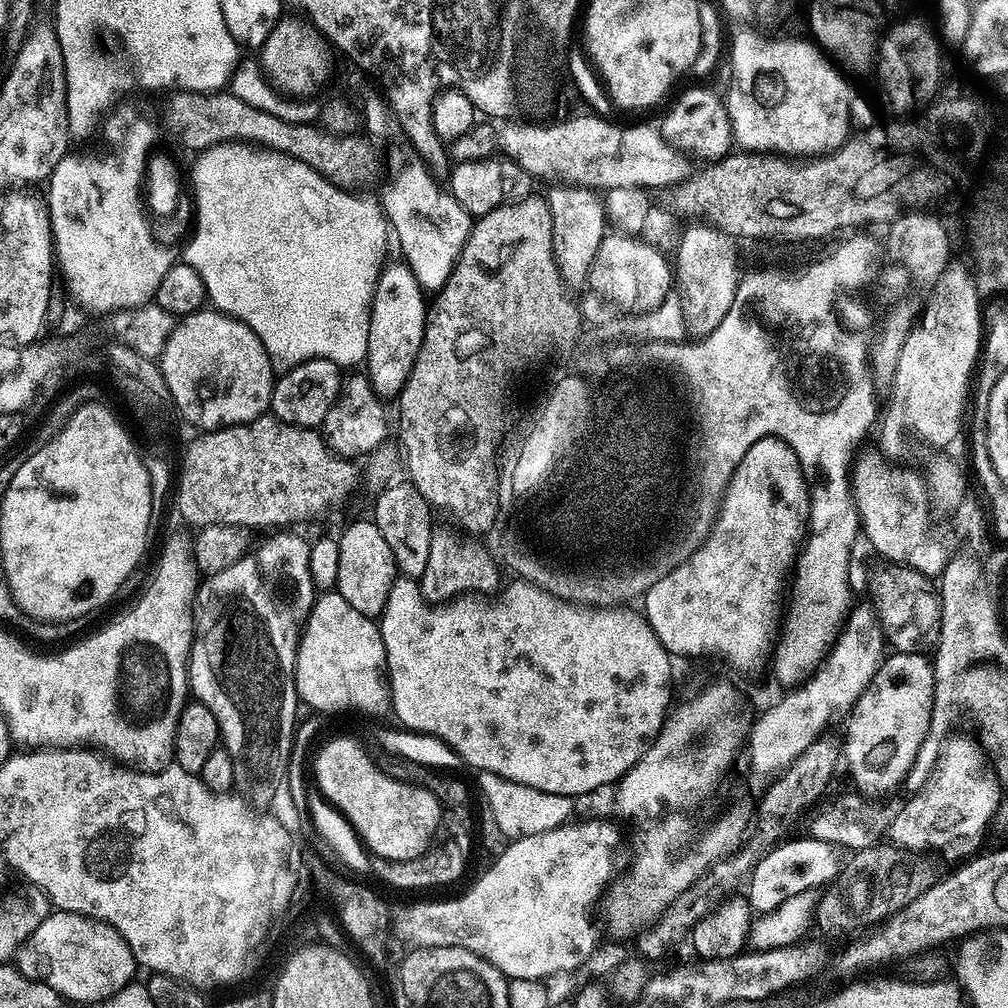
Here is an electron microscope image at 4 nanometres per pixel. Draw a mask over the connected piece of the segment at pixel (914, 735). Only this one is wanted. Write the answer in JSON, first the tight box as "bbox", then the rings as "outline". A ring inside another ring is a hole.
{"bbox":[842,651,934,792],"outline":[[[893,651],[874,674],[870,686],[846,717],[848,733],[842,756],[868,792],[888,792],[908,776],[924,739],[929,739],[934,706],[933,661],[918,652]]]}

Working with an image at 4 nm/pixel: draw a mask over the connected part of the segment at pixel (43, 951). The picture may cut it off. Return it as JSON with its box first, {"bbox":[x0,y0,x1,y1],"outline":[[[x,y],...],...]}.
{"bbox":[14,910,138,1004],"outline":[[[52,910],[17,950],[14,967],[27,980],[50,986],[65,1001],[96,1004],[133,983],[138,965],[126,941],[109,924],[73,912]]]}

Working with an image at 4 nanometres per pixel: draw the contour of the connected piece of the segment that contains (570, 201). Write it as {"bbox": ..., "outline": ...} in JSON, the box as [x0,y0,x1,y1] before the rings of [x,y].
{"bbox":[546,182,606,286],"outline":[[[567,182],[557,183],[557,188],[546,192],[546,199],[552,219],[552,249],[556,265],[569,286],[588,283],[588,270],[594,260],[594,254],[600,252],[600,243],[606,235],[606,213],[604,201],[599,191]]]}

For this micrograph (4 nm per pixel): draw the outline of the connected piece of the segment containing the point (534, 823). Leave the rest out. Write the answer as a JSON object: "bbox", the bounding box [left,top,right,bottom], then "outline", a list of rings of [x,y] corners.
{"bbox":[478,772,577,841],"outline":[[[489,772],[479,773],[478,779],[480,779],[480,792],[484,795],[483,803],[492,809],[498,830],[509,841],[561,828],[573,819],[572,811],[577,804],[573,797],[546,794],[542,790],[534,790],[534,786],[522,786],[518,782]]]}

